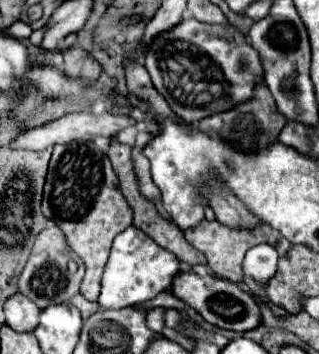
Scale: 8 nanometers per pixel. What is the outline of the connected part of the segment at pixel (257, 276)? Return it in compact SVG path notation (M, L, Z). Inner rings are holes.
M255 246L251 248L247 254L245 254L245 260L243 260L243 284L253 292L257 294L271 310L275 316L283 318L287 316L287 312L273 304L267 294L265 294L265 288L267 288L267 282L269 278L273 278L277 272L277 252L271 248L271 246Z

